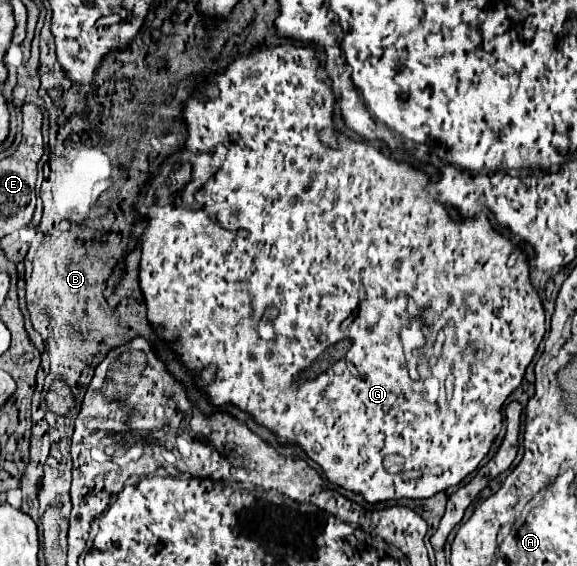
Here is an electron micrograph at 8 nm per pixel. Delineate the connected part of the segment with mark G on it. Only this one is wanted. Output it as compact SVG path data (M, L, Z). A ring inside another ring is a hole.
M292 44L264 46L252 52L238 54L226 66L224 72L212 76L210 84L200 86L192 94L192 98L188 98L182 104L182 122L188 128L188 148L212 152L218 144L224 144L228 148L224 168L216 174L216 178L210 184L206 184L206 200L202 202L204 210L184 208L180 204L180 198L176 196L176 192L184 190L192 180L190 164L180 164L176 170L172 170L170 192L174 196L174 202L166 206L138 204L136 210L142 220L134 222L126 250L128 252L136 250L138 242L142 246L138 278L140 278L140 290L144 296L144 302L146 302L146 318L150 326L154 328L154 332L172 348L174 358L188 370L202 370L210 364L216 366L214 382L208 386L202 386L200 390L202 394L208 396L208 400L214 406L232 404L240 408L242 412L250 414L250 418L256 424L264 426L276 436L278 444L300 446L304 454L324 470L326 478L332 484L348 492L360 494L368 504L400 500L400 498L422 500L450 486L458 486L470 472L478 468L478 464L490 452L490 446L502 428L502 414L500 414L502 404L522 384L524 372L528 364L532 362L538 350L538 344L544 338L546 314L544 314L540 294L534 290L534 286L530 286L528 274L522 278L522 274L506 266L506 260L510 252L514 250L514 244L510 242L510 238L504 238L504 234L498 234L490 226L486 214L480 214L474 220L452 220L450 214L444 210L444 206L430 192L430 176L420 170L414 170L412 166L400 160L390 158L380 148L366 146L364 152L332 150L339 148L339 133L334 128L330 128L334 126L332 116L334 116L336 98L332 94L332 88L326 86L316 76L318 66L320 66L320 60L314 48L302 48L302 46L292 46ZM410 300L414 300L414 304L418 306L426 306L422 314L422 318L430 322L430 326L422 328L426 338L430 338L430 342L442 340L442 352L438 358L434 358L430 366L430 374L440 384L438 396L434 398L434 402L428 400L424 380L410 378L402 340L398 338L398 328L406 328L410 324L410 312L408 312ZM270 304L280 308L280 316L276 318L276 338L266 342L266 340L260 340L258 334L252 332L250 308L254 312L254 320L260 320L264 316L266 306ZM390 454L400 454L404 458L404 466L396 474L386 472L382 464L384 458Z

